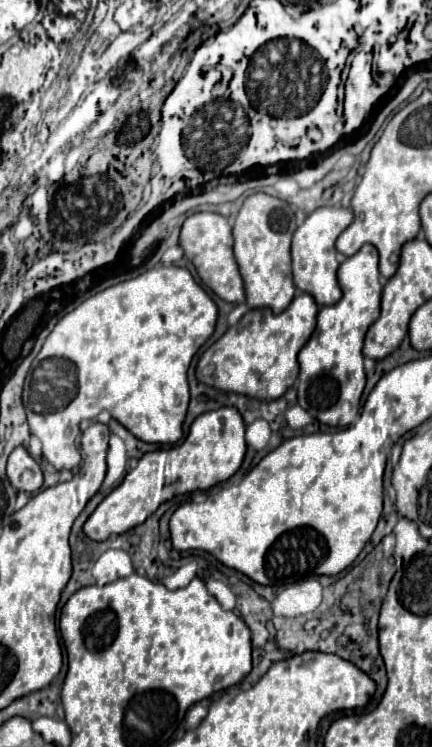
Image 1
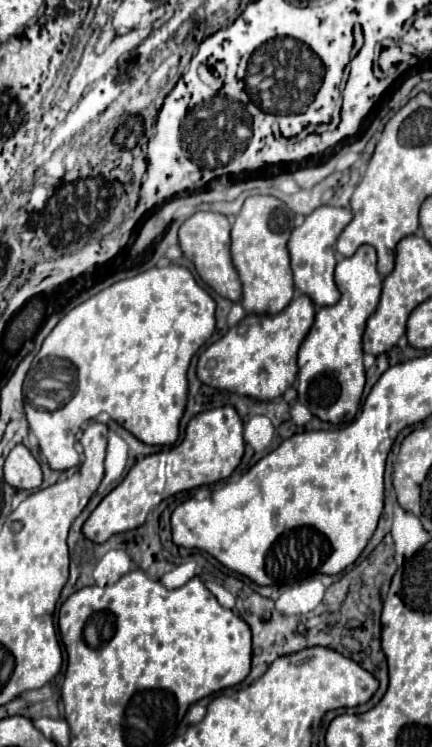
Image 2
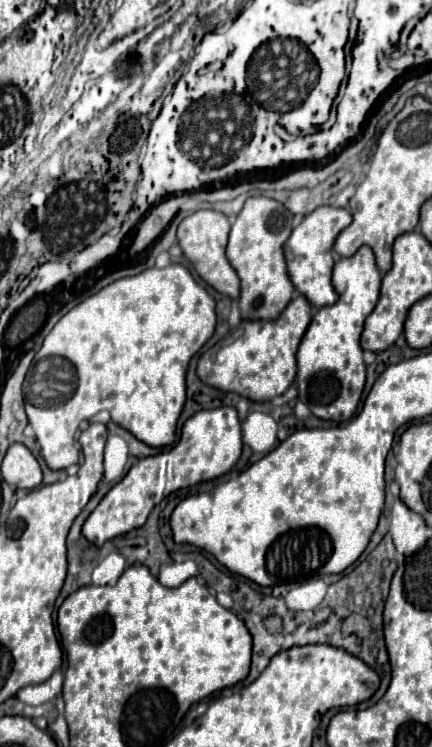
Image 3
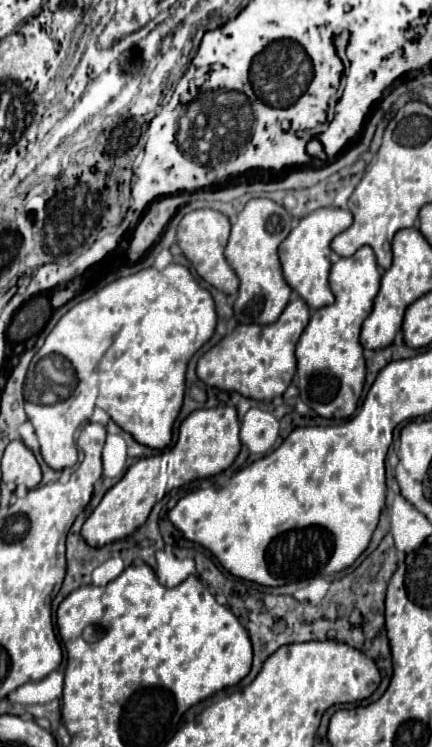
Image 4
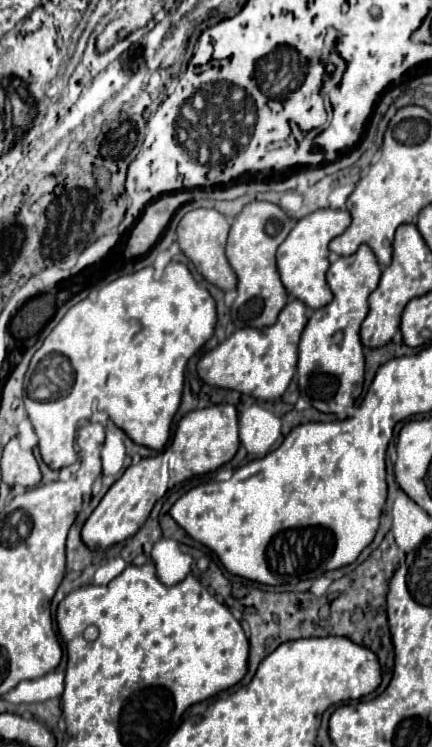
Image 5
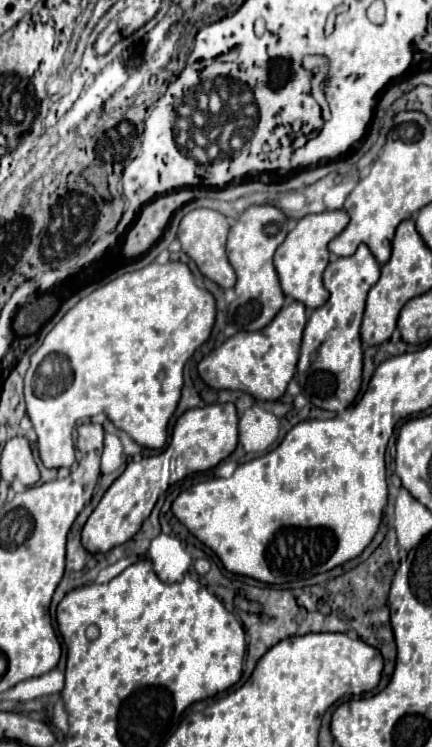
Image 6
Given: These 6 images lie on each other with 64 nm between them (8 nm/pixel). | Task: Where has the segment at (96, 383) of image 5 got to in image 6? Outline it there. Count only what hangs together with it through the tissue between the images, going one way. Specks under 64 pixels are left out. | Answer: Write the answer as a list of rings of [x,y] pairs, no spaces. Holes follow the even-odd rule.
[[[152,262],[142,270],[126,272],[106,286],[96,288],[92,294],[84,296],[74,308],[70,308],[64,318],[50,330],[36,354],[31,356],[24,378],[26,408],[38,436],[38,452],[44,466],[72,466],[76,461],[73,438],[76,424],[82,418],[90,418],[103,412],[114,422],[116,428],[124,430],[136,444],[152,450],[163,448],[168,438],[168,420],[180,400],[184,364],[196,352],[196,348],[200,348],[208,340],[214,316],[214,296],[206,288],[196,286],[190,268],[182,262]],[[40,366],[50,366],[52,370],[56,370],[56,374],[48,372],[46,376],[42,376]]]

